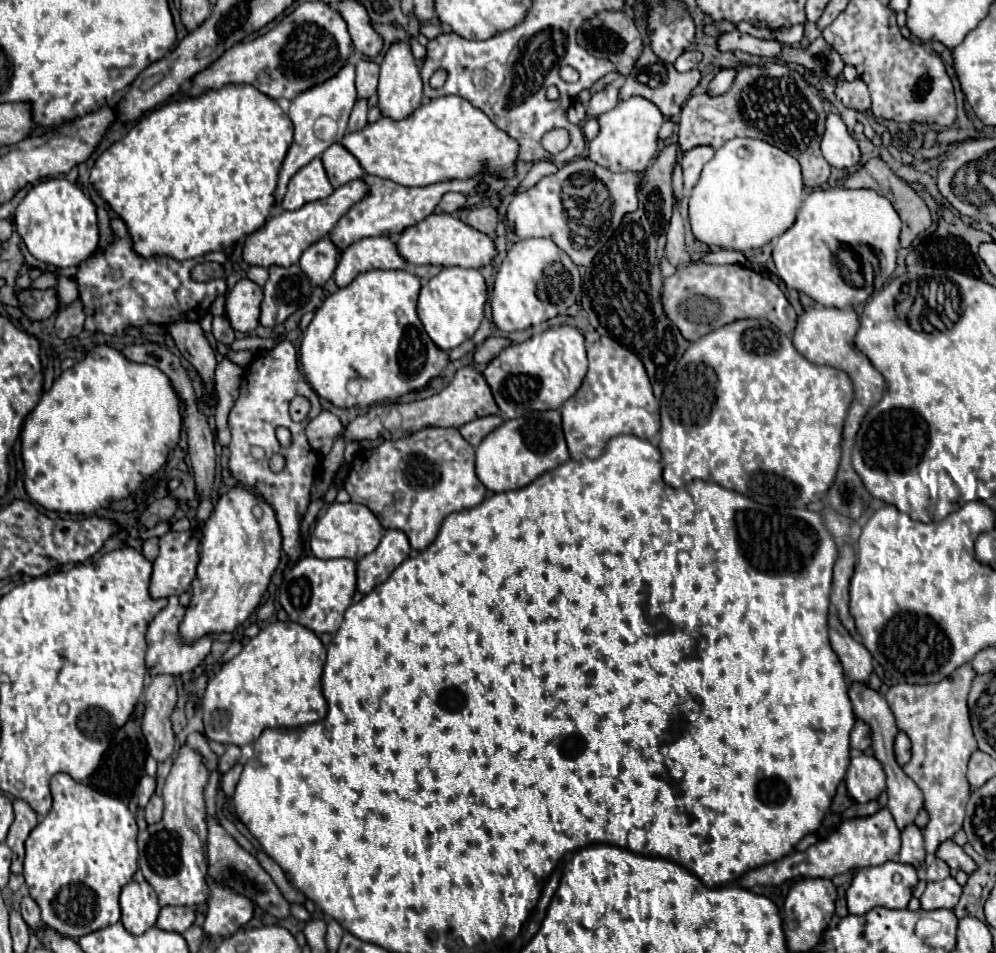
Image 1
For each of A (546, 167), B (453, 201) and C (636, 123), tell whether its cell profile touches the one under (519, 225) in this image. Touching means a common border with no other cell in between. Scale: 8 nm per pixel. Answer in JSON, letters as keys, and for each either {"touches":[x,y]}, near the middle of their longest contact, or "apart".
{"A":{"touches":[538,180]},"B":"apart","C":{"touches":[608,168]}}

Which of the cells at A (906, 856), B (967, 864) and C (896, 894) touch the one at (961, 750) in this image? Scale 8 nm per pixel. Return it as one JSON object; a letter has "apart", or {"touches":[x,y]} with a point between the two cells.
{"A":{"touches":[923,841]},"B":{"touches":[940,842]},"C":"apart"}

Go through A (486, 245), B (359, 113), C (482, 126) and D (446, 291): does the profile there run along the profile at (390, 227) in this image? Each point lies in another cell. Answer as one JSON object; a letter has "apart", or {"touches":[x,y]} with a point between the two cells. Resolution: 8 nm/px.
{"A":{"touches":[413,225]},"B":"apart","C":{"touches":[419,186]},"D":"apart"}

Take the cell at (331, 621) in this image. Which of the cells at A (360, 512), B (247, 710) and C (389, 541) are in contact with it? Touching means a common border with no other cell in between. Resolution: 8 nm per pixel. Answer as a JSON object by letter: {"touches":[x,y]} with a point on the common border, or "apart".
{"A":{"touches":[332,558]},"B":{"touches":[305,626]},"C":{"touches":[356,575]}}

